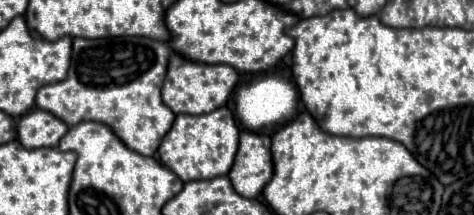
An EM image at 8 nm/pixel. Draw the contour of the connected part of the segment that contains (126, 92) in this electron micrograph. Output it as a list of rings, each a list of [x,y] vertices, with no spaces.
[[[144,36],[102,40],[74,38],[72,66],[66,80],[42,86],[36,96],[36,106],[54,114],[68,126],[84,120],[108,124],[128,148],[142,156],[154,156],[160,140],[176,118],[160,96],[170,52],[172,48],[166,42]]]

